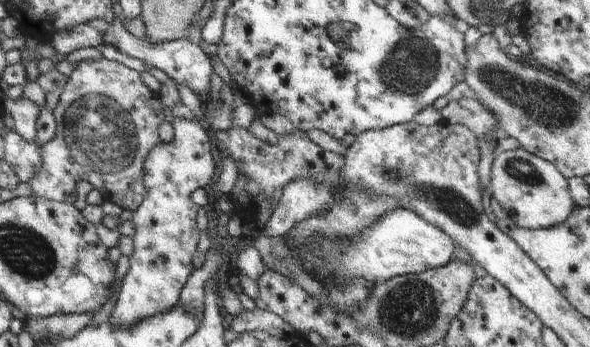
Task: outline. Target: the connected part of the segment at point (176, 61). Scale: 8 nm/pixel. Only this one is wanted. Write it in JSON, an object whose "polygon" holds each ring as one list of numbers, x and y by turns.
{"polygon":[[117,17,106,31,101,32,101,37,103,44,113,45,113,47,121,53,125,53,125,55,130,55,131,57,137,57,149,66,163,70,177,83,182,83,190,87,203,100,210,99,209,82,211,81,211,74,213,73,211,60,203,50,191,40,181,38,160,44,152,44,143,38,133,36,133,34,124,28,121,20]]}

